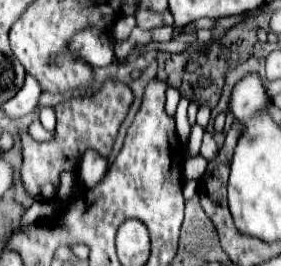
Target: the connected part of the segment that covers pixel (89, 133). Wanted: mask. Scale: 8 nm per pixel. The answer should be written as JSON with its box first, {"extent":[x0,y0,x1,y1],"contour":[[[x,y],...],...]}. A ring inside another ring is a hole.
{"extent":[21,79,133,203],"contour":[[[107,79],[95,95],[63,99],[55,107],[57,125],[55,125],[55,137],[51,141],[41,143],[35,141],[29,133],[21,133],[21,155],[23,155],[21,181],[27,195],[31,195],[39,203],[55,199],[59,193],[59,173],[61,171],[77,173],[81,157],[87,149],[93,149],[101,157],[109,159],[117,131],[125,121],[131,105],[133,105],[131,89],[117,79]]]}

